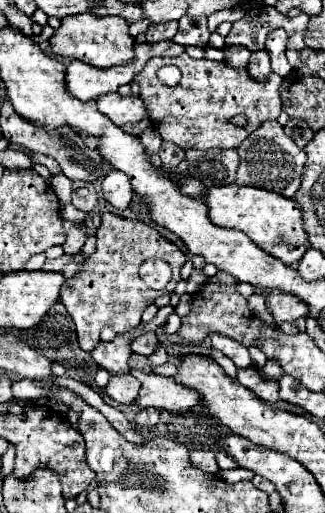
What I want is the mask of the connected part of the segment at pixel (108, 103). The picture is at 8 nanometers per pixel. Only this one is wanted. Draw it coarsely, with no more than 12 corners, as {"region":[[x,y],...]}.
{"region":[[107,93],[97,109],[119,127],[149,119],[145,101]]}

